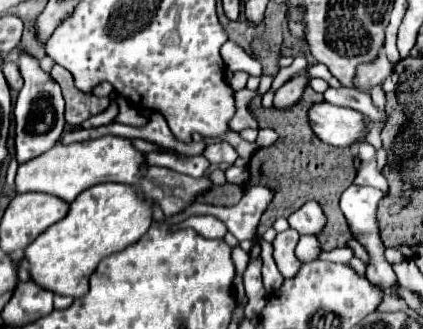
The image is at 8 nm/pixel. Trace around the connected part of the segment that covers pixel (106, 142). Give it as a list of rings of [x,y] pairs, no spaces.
[[[102,136],[98,140],[74,142],[74,144],[56,144],[46,154],[24,162],[16,172],[16,192],[42,192],[54,194],[64,202],[72,202],[82,190],[102,184],[102,182],[118,182],[136,186],[140,180],[140,164],[144,162],[142,154],[132,146],[130,140],[118,136]]]

